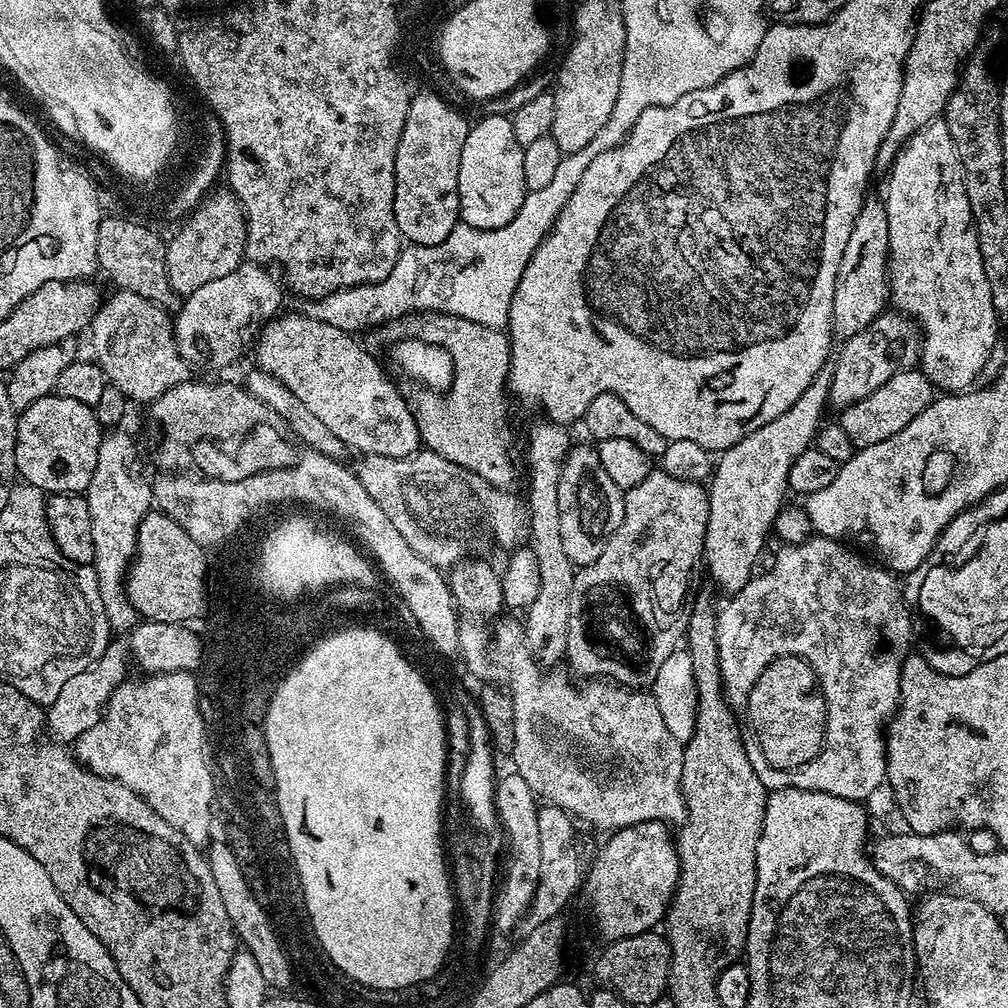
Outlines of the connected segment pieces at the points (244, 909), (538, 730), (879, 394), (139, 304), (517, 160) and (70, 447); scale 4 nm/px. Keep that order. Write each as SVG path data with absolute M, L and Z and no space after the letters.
M215 842L209 843L206 848L206 855L208 858L208 865L210 866L210 874L214 874L214 882L218 885L218 894L222 894L222 906L226 906L226 914L230 918L230 922L232 923L233 930L236 931L239 943L242 945L243 951L249 952L249 954L252 955L254 958L254 962L258 962L258 970L262 970L262 978L266 978L266 982L268 983L269 989L272 990L284 990L287 988L284 988L287 986L288 983L291 982L292 976L294 980L294 965L290 959L289 953L286 951L284 953L284 944L285 941L282 939L281 933L278 931L276 933L276 928L274 925L272 925L272 920L268 915L270 915L269 909L265 907L265 905L262 903L261 897L259 895L255 896L254 893L252 893L252 888L250 885L248 885L248 880L246 877L244 877L244 868L245 865L242 863L240 859L238 859L235 856L234 850L231 849L231 846L227 842L220 842L220 844L215 844Z
M500 618L495 621L496 624L496 637L493 638L490 633L487 632L486 629L483 628L483 623L480 622L464 622L461 623L460 626L460 650L458 653L459 659L464 659L464 664L468 667L468 672L472 676L477 676L478 679L484 680L485 685L495 686L500 689L508 697L510 698L510 702L514 702L514 750L510 753L510 760L513 760L514 763L514 771L518 773L522 778L526 778L526 786L530 786L530 790L535 794L541 801L547 802L549 804L553 804L554 807L560 807L561 810L567 812L569 816L575 818L577 821L583 822L585 820L588 824L593 824L596 828L608 828L607 830L615 830L618 828L625 828L626 826L634 826L638 822L650 822L651 820L662 820L665 824L669 826L679 826L685 824L688 820L688 807L686 806L686 802L684 801L684 791L682 790L682 786L680 783L682 782L682 762L684 761L684 744L678 738L674 738L674 734L670 734L670 730L666 730L666 722L662 722L662 710L658 710L658 702L652 697L651 691L648 690L637 690L634 688L629 688L627 686L617 686L612 682L605 682L600 678L592 678L587 682L581 683L584 684L581 688L575 688L574 685L568 681L569 673L567 671L564 672L556 672L560 670L545 670L540 661L536 659L534 655L534 649L528 645L528 638L526 633L524 633L523 623L519 619L517 620L504 620L505 618Z
M919 370L899 372L894 374L894 378L890 378L890 382L878 386L878 390L874 390L874 394L843 409L839 413L838 423L846 430L857 449L874 446L878 442L886 442L886 438L894 438L894 434L906 430L906 426L910 426L910 422L914 422L914 418L918 418L918 414L922 414L922 410L926 410L926 406L930 406L933 399L933 386L923 372Z
M117 289L101 303L92 319L95 359L108 382L132 401L151 404L168 390L185 383L190 371L177 350L171 313L133 291Z
M484 116L468 129L462 162L458 166L460 220L465 224L494 230L506 226L518 214L526 195L522 178L524 145L514 138L514 126L505 116Z
M55 394L38 398L28 409L19 413L16 421L14 458L19 479L25 484L38 486L46 494L87 493L90 477L94 475L94 466L98 462L101 435L102 429L95 408L86 406L75 398L62 398Z

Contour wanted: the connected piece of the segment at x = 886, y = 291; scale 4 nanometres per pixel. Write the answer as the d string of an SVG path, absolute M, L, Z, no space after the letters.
M865 199L858 218L852 227L850 242L846 242L844 257L840 263L840 279L836 281L834 294L834 328L837 333L845 332L845 337L852 337L870 326L879 316L883 316L890 304L890 251L888 244L888 210L883 199Z

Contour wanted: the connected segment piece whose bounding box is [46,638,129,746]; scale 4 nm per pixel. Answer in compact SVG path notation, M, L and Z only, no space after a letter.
M113 639L102 658L98 658L96 665L82 670L82 674L74 674L74 678L70 678L66 686L62 686L62 694L58 694L58 698L54 698L54 702L47 705L46 732L55 743L71 745L79 736L86 734L86 730L90 730L94 722L102 718L112 691L124 683L129 675L128 648L120 640L123 639Z

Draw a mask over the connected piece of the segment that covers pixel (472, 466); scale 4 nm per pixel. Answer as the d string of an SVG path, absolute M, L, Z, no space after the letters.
M417 313L399 321L393 321L383 327L380 334L390 344L403 339L424 341L430 345L438 345L450 354L452 362L452 386L445 391L445 400L441 393L434 390L422 392L419 402L413 412L416 416L421 443L427 451L438 453L447 461L462 466L463 469L472 470L495 488L511 489L512 483L518 476L518 468L512 456L516 434L510 420L510 406L506 400L506 391L509 366L512 361L512 346L508 335L503 329L484 327L480 323L470 322L460 316L446 315L444 313Z

